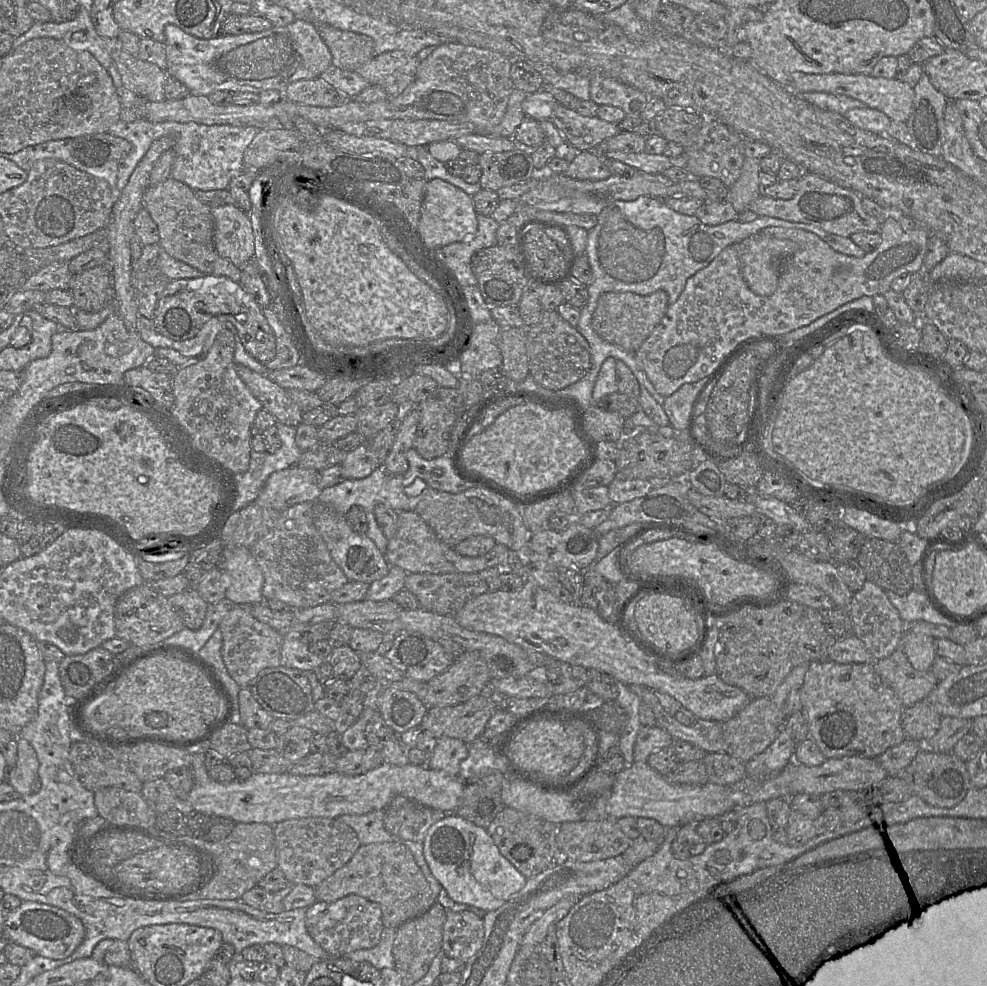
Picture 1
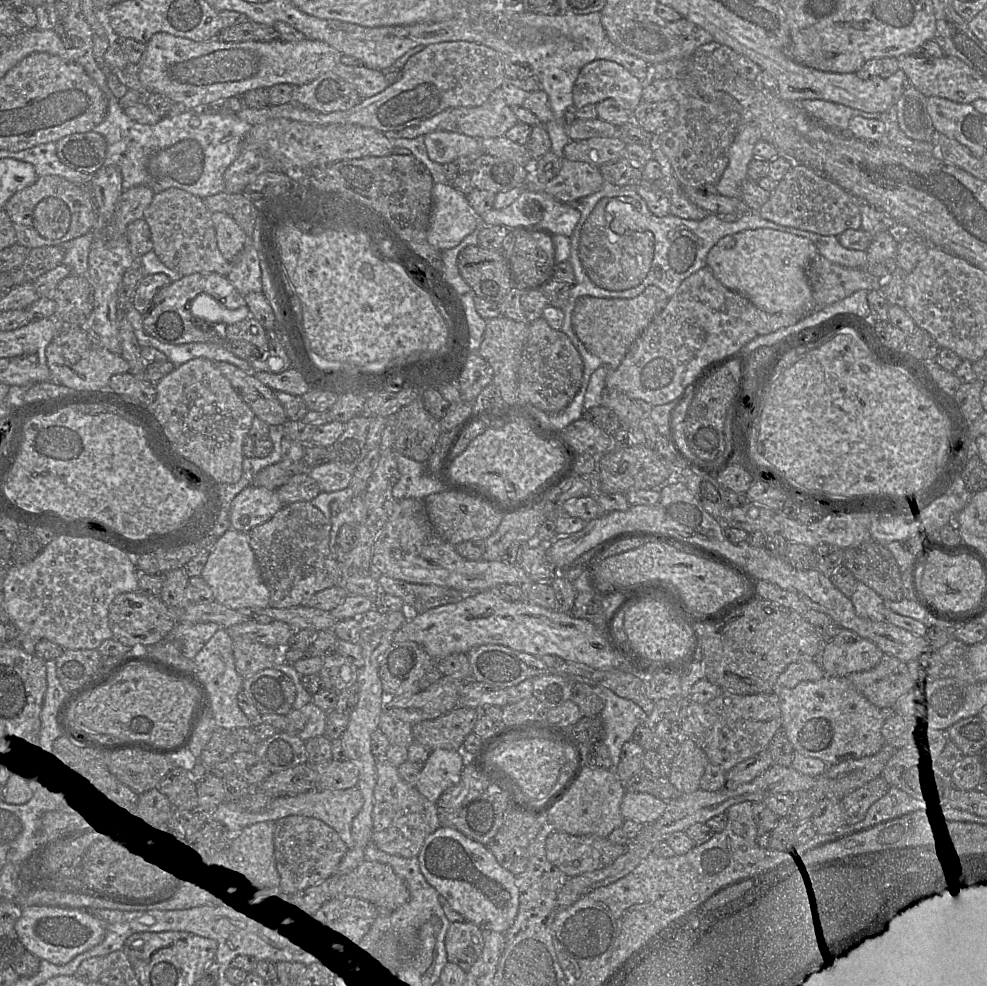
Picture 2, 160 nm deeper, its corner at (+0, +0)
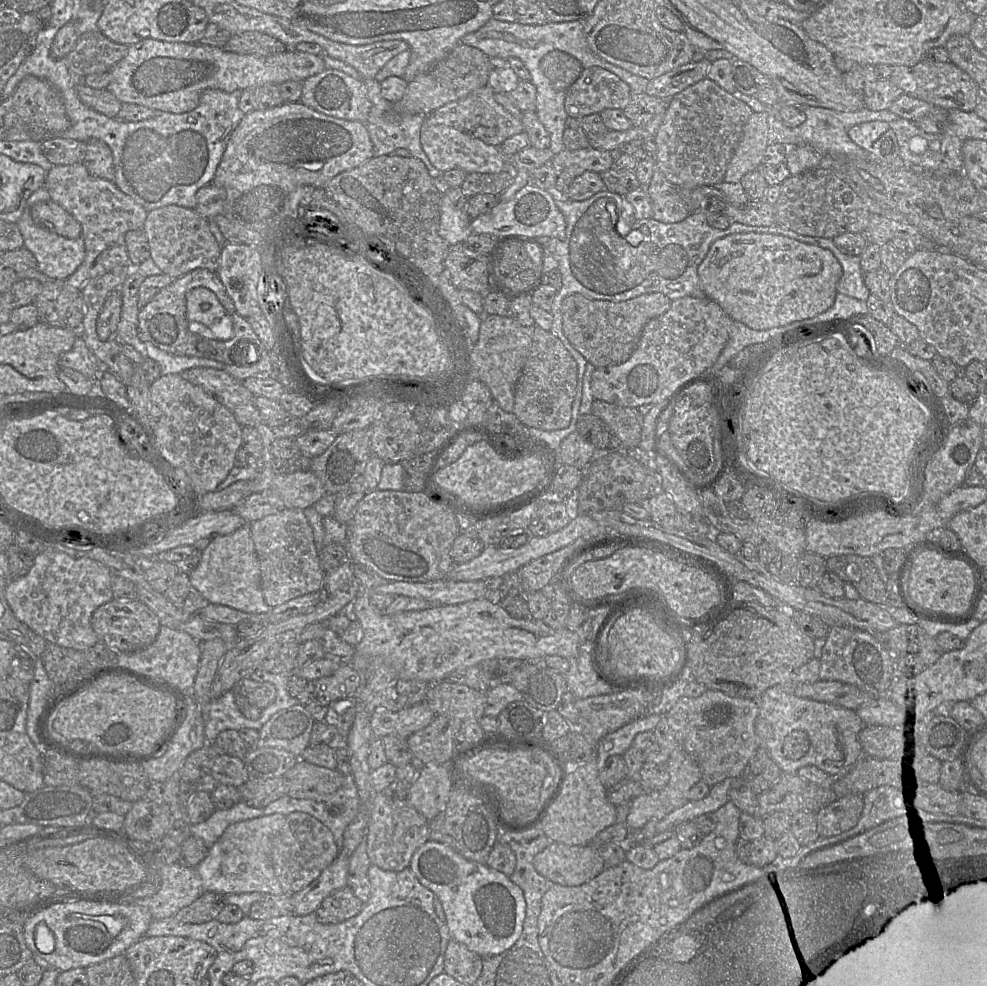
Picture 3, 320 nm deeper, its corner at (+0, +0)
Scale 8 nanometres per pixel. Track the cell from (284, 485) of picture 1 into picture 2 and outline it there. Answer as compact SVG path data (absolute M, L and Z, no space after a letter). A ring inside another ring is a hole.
M249 485L231 502L231 528L248 533L252 528L270 520L283 506L275 490Z

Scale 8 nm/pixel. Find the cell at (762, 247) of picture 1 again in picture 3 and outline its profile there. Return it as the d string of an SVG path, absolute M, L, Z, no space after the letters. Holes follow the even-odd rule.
M739 233L715 241L698 267L705 296L717 302L733 320L753 330L767 330L813 318L832 307L842 267L833 253L777 234Z

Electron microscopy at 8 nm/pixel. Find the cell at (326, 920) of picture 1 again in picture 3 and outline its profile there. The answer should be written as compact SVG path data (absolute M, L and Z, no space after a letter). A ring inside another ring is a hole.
M346 886L327 896L315 911L322 924L337 924L357 916L364 903Z

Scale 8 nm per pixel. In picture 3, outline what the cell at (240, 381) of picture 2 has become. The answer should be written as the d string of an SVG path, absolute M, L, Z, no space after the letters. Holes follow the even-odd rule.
M208 367L190 368L180 373L191 384L202 387L231 411L239 425L254 427L262 423L254 405L254 395L226 371Z

